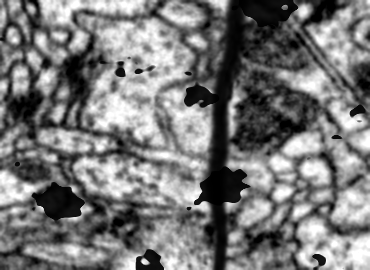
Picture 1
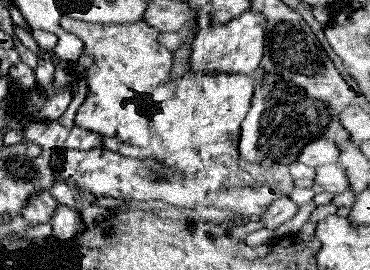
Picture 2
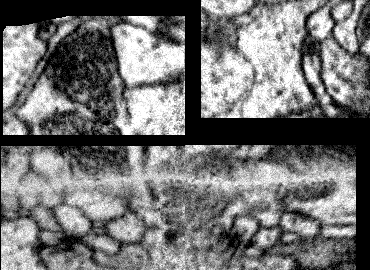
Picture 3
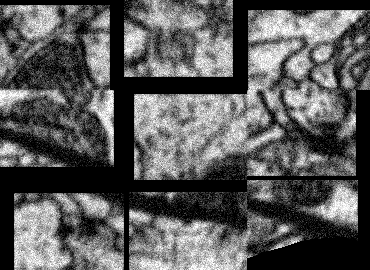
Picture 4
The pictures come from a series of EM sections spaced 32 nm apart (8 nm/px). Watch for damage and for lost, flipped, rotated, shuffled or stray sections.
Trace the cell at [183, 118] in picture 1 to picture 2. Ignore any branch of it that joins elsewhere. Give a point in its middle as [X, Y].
[195, 114]

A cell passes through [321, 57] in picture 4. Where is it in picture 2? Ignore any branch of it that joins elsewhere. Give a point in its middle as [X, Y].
[48, 41]

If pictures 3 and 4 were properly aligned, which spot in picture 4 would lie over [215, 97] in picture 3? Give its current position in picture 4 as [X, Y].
[193, 135]

